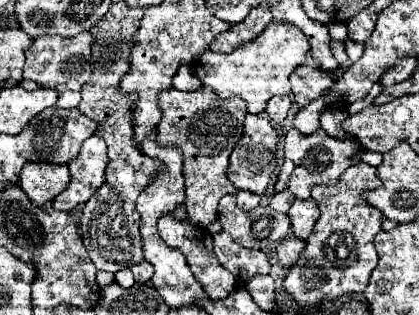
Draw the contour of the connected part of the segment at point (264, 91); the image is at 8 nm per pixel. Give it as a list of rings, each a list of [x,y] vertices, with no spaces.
[[[272,21],[266,27],[266,33],[262,33],[254,43],[244,43],[242,47],[234,49],[232,53],[214,53],[206,51],[202,53],[194,69],[198,73],[198,79],[204,85],[210,85],[214,93],[222,99],[226,97],[242,97],[248,103],[248,113],[262,113],[266,109],[266,103],[274,95],[290,95],[290,81],[288,77],[292,71],[302,63],[306,57],[306,51],[310,49],[310,43],[306,41],[306,35],[294,27],[292,23],[278,23]]]

